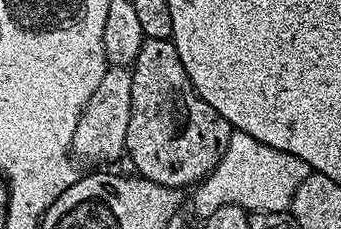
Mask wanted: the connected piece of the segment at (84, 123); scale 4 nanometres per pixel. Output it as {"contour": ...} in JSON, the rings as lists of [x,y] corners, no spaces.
{"contour":[[[108,65],[101,76],[101,84],[85,104],[73,132],[71,154],[76,159],[88,158],[91,162],[107,162],[124,153],[127,145],[127,129],[131,115],[131,70],[125,66]]]}

